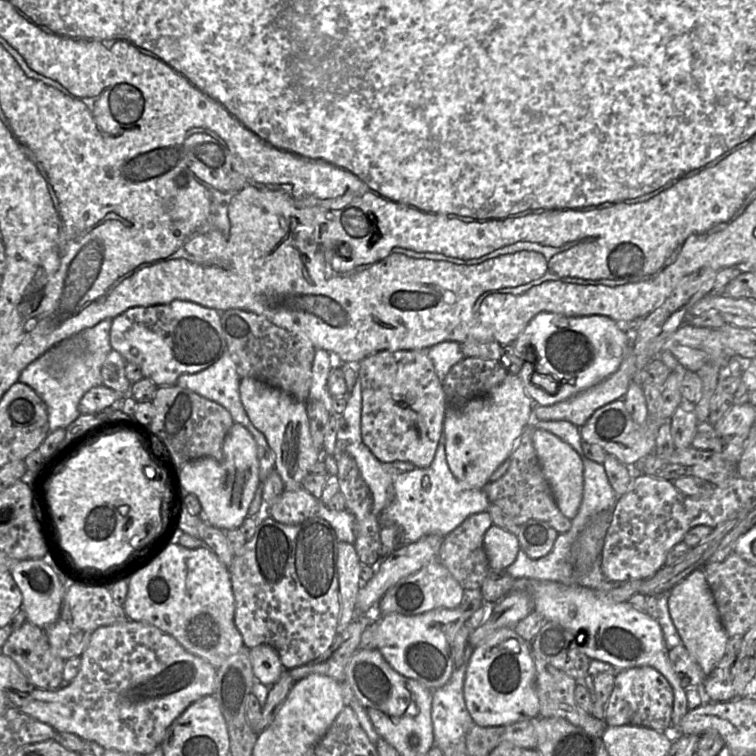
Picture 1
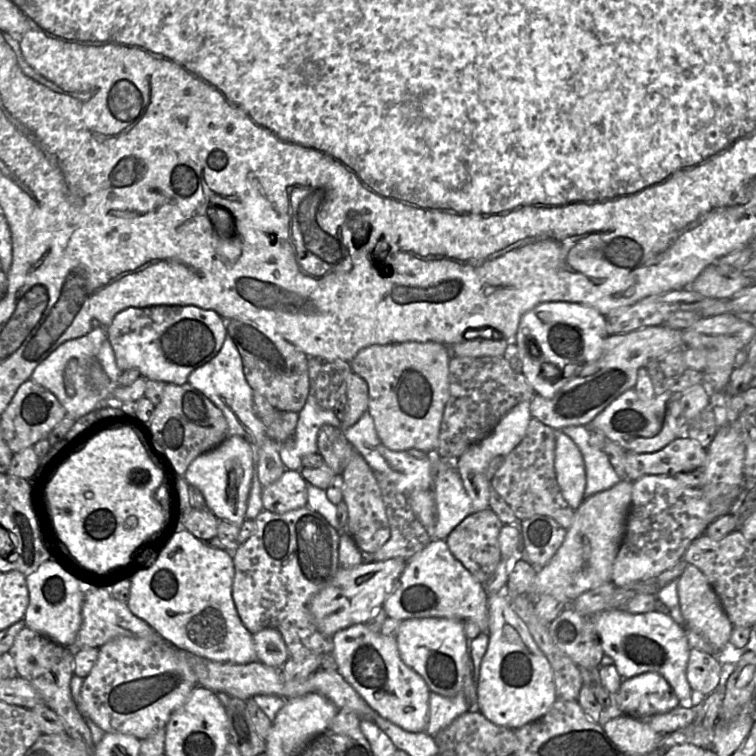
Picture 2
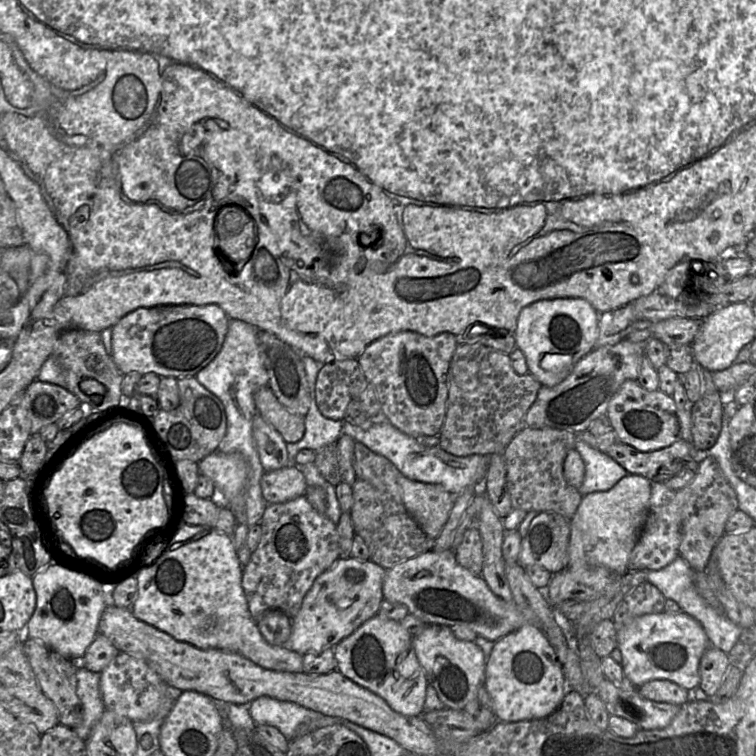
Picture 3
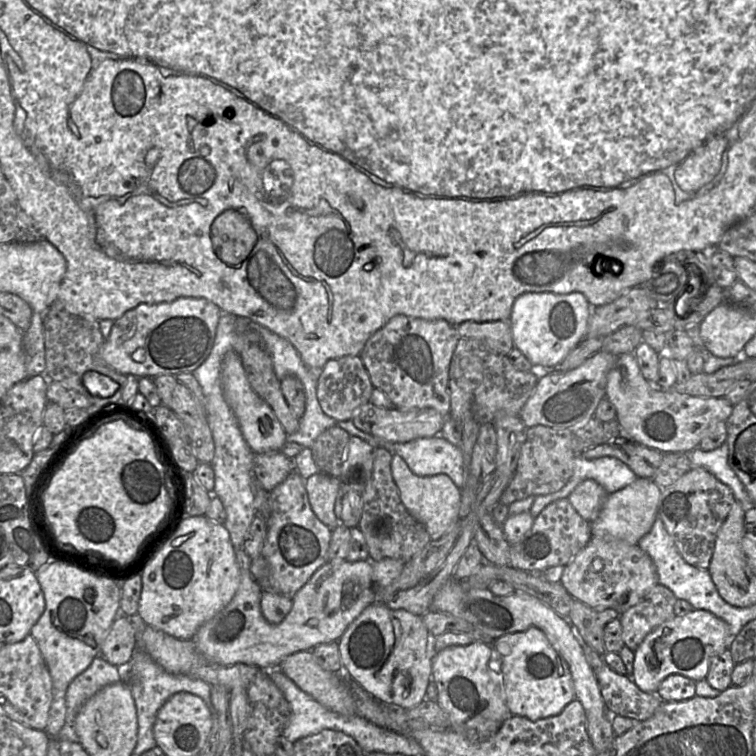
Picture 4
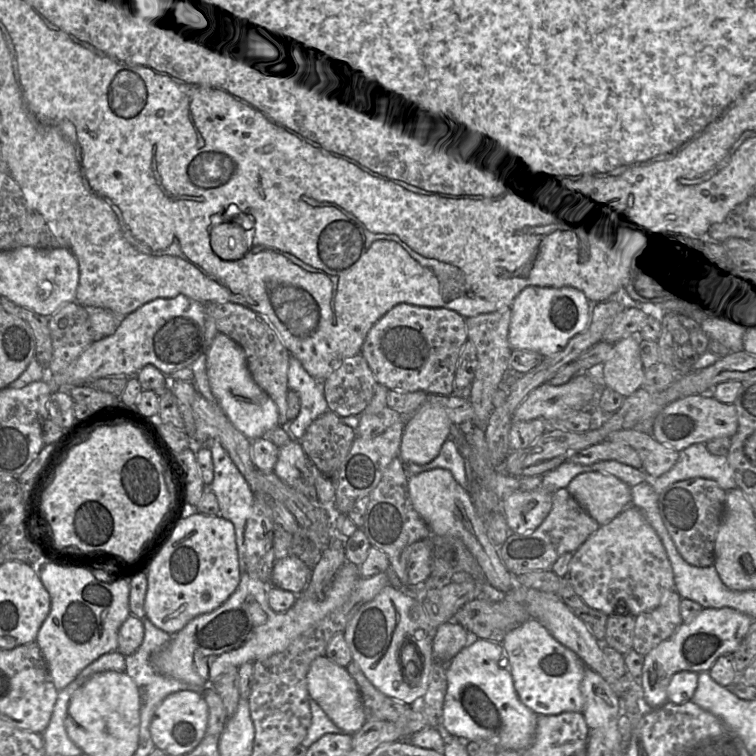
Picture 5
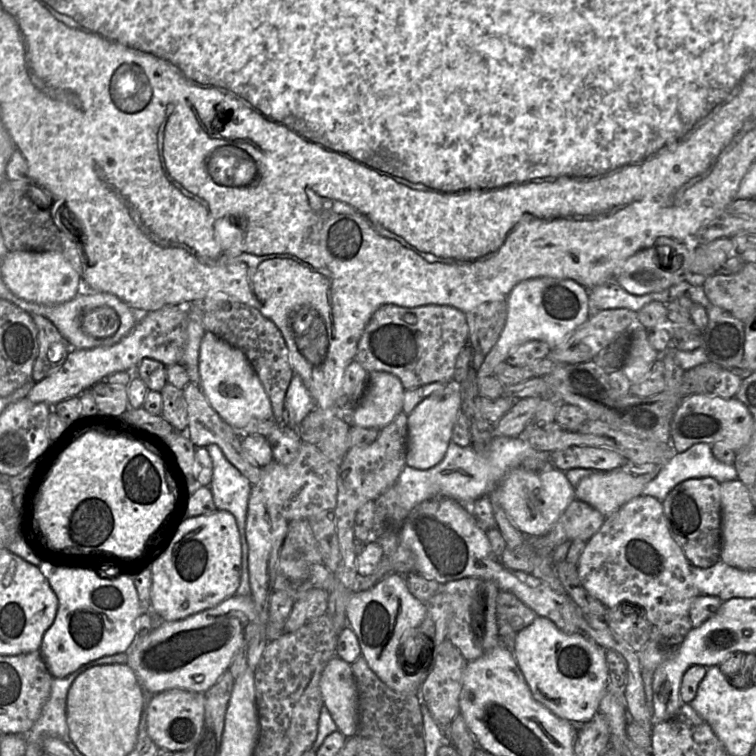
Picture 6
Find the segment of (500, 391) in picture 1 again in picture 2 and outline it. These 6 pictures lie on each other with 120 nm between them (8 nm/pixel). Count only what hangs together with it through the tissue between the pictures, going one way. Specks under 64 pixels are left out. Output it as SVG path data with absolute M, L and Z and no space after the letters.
M530 401L520 402L499 420L489 435L472 445L455 461L455 469L471 500L474 512L489 508L490 482L486 477L489 462L497 456L505 457L522 441L531 418Z

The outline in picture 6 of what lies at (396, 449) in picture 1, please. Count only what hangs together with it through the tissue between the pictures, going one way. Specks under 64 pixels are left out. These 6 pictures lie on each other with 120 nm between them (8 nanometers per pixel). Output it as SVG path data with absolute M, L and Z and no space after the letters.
M394 304L380 306L371 316L357 345L355 360L368 372L388 372L398 377L405 390L430 383L449 383L461 350L468 345L468 326L465 313L447 305L401 307Z

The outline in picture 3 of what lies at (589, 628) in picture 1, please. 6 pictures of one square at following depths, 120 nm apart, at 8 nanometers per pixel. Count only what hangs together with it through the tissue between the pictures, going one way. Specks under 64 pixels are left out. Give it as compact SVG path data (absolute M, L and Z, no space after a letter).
M687 613L646 614L633 619L616 632L617 648L622 654L624 676L635 686L651 681L666 679L689 690L699 686L699 662L703 652L710 646L702 625Z

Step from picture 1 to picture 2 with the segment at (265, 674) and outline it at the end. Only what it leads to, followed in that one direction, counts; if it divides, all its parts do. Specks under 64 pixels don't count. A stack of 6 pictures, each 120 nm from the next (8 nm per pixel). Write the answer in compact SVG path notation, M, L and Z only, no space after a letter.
M264 628L253 635L257 661L275 669L281 669L289 660L286 644L280 632L274 628Z

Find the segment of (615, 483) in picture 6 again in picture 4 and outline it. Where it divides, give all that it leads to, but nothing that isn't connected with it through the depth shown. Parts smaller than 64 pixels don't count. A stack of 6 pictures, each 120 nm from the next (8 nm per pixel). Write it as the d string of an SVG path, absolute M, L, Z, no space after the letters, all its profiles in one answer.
M587 479L570 493L568 499L578 514L592 523L597 519L607 496L607 491L599 483Z

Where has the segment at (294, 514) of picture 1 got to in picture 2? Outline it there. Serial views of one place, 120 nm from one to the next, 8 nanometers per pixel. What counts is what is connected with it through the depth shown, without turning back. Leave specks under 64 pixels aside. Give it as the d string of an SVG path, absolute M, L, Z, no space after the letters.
M285 469L274 483L262 487L264 510L282 514L307 505L307 482L300 470Z

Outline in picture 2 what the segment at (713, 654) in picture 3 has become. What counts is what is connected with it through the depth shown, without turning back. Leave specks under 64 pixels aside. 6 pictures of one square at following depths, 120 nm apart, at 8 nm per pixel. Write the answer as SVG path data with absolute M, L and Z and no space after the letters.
M690 648L686 677L692 690L711 693L719 684L721 668L717 655Z

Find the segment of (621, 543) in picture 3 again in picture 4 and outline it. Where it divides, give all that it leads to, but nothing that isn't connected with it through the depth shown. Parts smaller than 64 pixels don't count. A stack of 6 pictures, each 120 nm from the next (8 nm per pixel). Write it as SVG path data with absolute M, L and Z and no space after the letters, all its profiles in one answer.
M638 477L630 485L608 494L595 521L591 523L592 537L612 537L637 545L652 528L658 517L661 488L649 478Z

